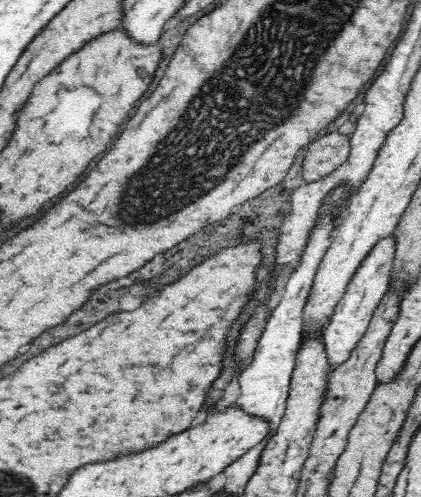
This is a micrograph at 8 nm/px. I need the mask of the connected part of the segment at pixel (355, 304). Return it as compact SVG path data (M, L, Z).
M392 232L376 242L370 252L363 258L360 266L357 266L351 280L348 281L347 289L336 303L329 322L322 332L328 361L330 361L330 370L334 370L336 366L343 363L364 336L375 308L389 288L390 272L394 268L394 258L396 258L396 235Z

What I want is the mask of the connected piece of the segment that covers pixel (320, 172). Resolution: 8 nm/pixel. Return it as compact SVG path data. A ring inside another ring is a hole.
M339 129L312 140L302 166L305 181L320 180L344 164L351 150L349 140L350 135Z

